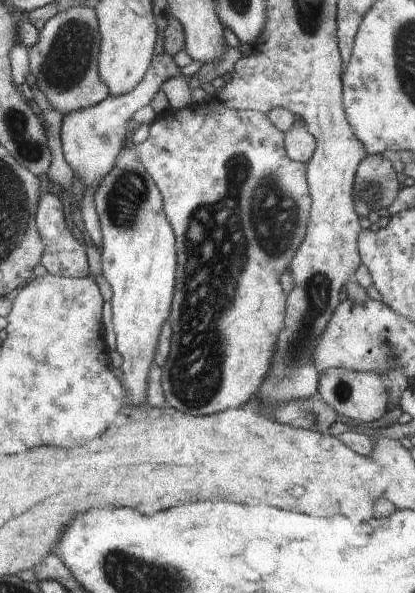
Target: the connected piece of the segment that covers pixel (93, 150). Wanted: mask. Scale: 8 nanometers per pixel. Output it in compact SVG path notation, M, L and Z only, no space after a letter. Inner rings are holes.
M167 53L157 54L148 77L132 92L125 96L110 96L100 105L78 110L64 117L62 139L66 159L73 167L77 178L86 189L95 188L96 193L104 180L116 169L122 152L129 141L127 125L140 109L151 106L162 86L180 70Z

